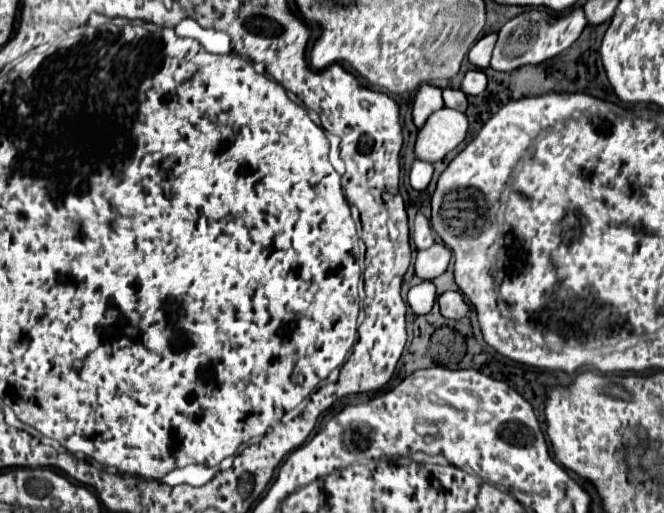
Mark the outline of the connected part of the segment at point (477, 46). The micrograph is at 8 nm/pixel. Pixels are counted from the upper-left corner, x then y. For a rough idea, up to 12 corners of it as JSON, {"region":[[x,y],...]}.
{"region":[[496,33],[484,35],[468,53],[474,67],[490,65]]}

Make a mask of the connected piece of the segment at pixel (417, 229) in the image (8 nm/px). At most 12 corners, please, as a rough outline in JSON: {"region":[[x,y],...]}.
{"region":[[422,215],[414,217],[412,241],[418,249],[434,243],[432,225]]}

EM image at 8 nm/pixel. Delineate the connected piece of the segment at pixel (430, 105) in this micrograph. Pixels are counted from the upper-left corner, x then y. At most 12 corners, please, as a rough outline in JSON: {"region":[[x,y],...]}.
{"region":[[420,85],[412,121],[420,129],[430,113],[444,107],[442,89]]}

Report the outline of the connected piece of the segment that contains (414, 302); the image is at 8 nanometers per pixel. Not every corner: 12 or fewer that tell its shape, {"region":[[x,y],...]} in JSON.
{"region":[[422,281],[408,291],[406,303],[416,315],[430,313],[436,287]]}

